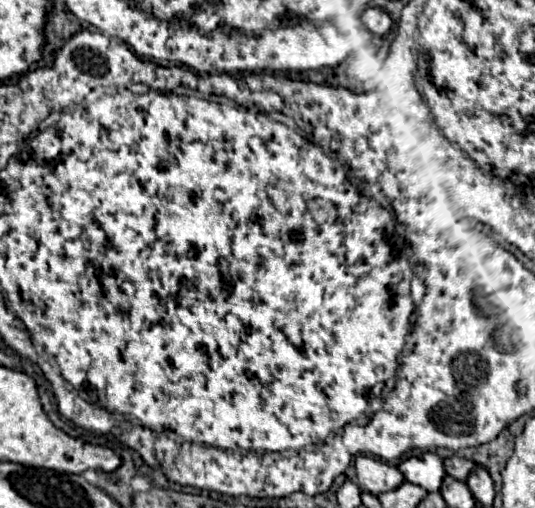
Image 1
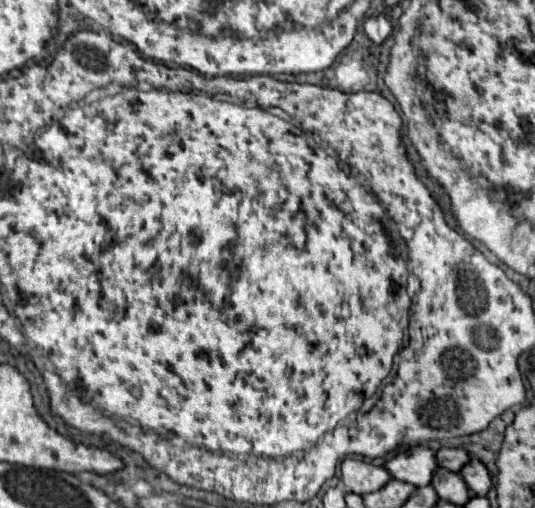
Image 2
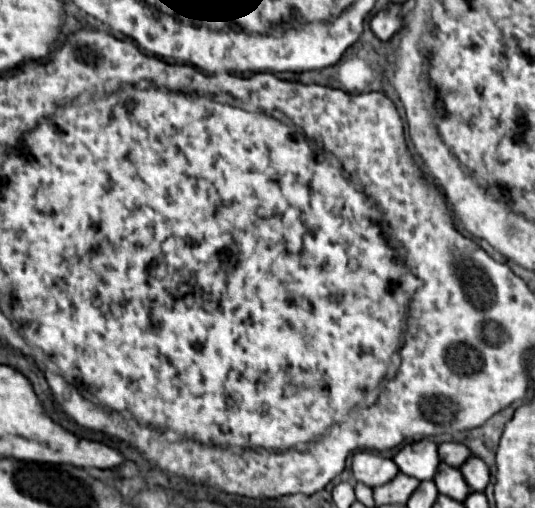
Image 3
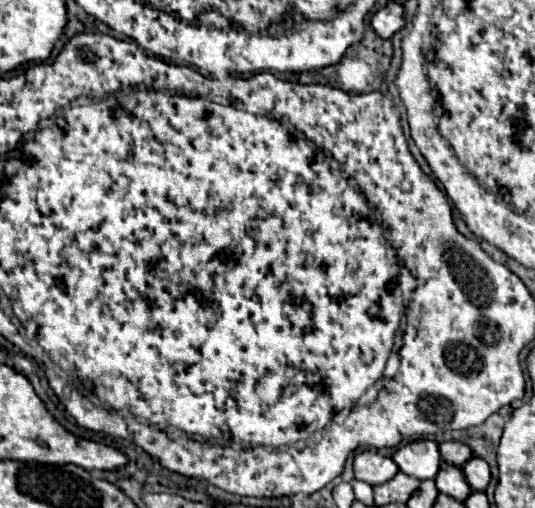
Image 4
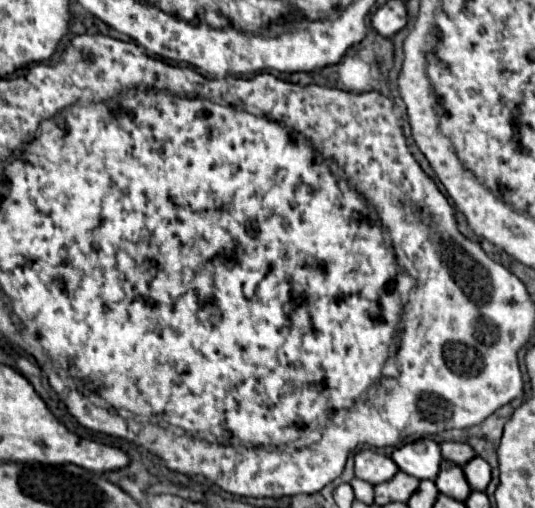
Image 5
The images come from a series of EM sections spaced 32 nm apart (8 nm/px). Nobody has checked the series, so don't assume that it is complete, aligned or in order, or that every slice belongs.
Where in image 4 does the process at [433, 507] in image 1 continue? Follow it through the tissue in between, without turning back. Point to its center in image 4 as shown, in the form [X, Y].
[423, 499]

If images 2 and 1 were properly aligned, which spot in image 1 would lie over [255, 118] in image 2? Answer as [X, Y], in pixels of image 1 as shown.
[255, 127]

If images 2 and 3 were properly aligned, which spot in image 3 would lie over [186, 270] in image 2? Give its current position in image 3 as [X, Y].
[184, 269]

